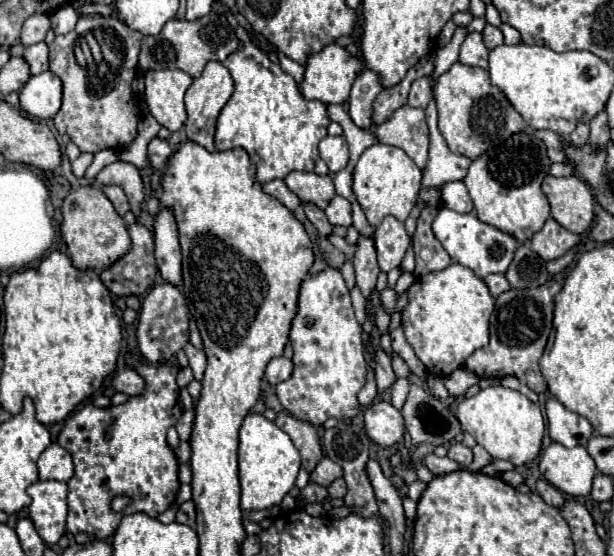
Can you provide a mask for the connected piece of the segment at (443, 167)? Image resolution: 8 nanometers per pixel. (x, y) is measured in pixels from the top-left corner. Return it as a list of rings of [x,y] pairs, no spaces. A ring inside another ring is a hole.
[[[434,98],[430,100],[424,112],[426,112],[428,130],[430,130],[430,150],[428,150],[428,162],[422,174],[422,186],[440,188],[442,184],[452,180],[464,180],[470,160],[462,154],[450,152],[450,148],[444,144],[444,138],[438,130],[438,110],[436,110]]]

